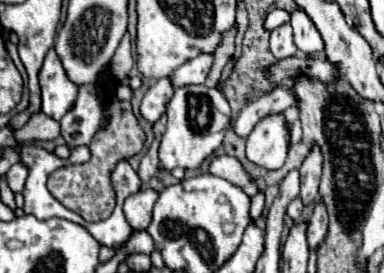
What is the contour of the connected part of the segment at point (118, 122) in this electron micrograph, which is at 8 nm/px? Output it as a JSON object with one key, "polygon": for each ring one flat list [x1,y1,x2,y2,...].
{"polygon":[[109,75,101,83,103,117,107,119,107,125,101,127,95,133,95,137,89,145,91,161,83,163,83,165,61,167,59,173,53,173,49,177,49,183,47,183,51,195,59,203,63,203,67,209,77,211,85,221,101,221,101,219,107,219,113,213,113,207,115,207,115,191,113,191,113,185,111,185,113,167,121,159,131,159,133,155,137,155,145,145,145,131,141,129,137,117,133,115,131,103,115,99,115,85,117,85,117,79,113,75]]}

